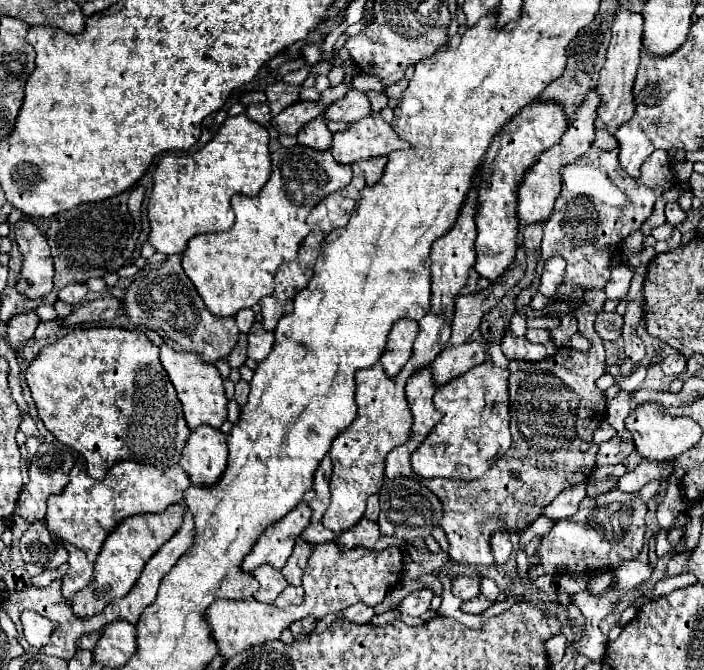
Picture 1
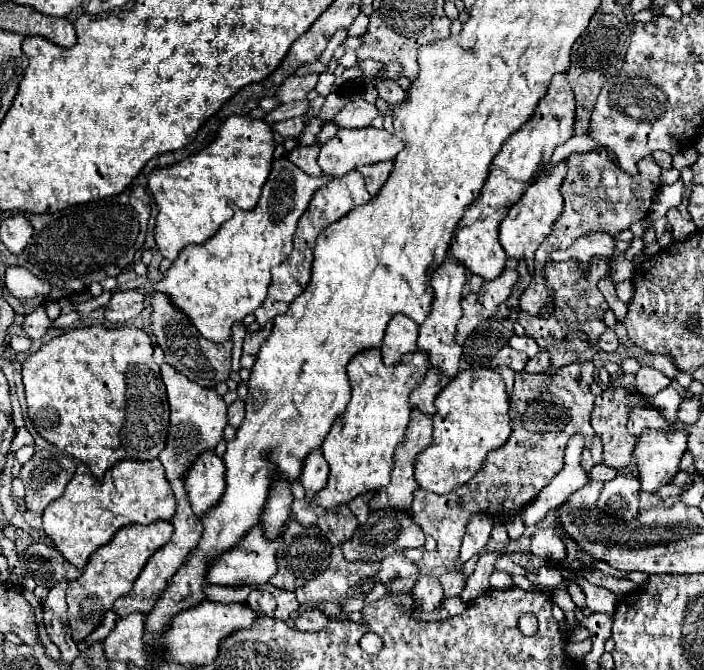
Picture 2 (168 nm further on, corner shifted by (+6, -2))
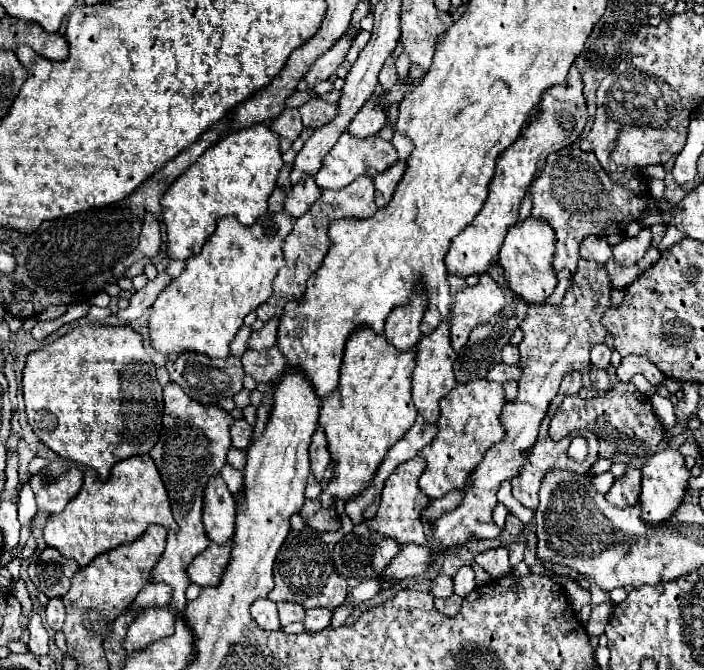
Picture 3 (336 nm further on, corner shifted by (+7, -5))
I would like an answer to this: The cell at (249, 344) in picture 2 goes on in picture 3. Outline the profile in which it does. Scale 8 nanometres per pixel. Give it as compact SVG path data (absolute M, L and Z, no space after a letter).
M274 315L270 321L264 323L262 329L254 331L248 339L248 347L250 349L270 349L276 345L276 335L278 335L278 321L280 317Z

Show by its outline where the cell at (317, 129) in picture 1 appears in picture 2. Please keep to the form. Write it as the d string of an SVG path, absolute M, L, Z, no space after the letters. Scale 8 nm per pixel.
M315 142L315 144L311 144L311 146L295 146L291 152L289 152L289 158L291 158L291 162L295 162L297 166L301 166L301 170L305 170L307 174L313 174L313 176L317 176L317 174L323 174L321 172L321 168L319 168L319 164L317 164L317 154L319 154L319 150L321 150L321 146Z

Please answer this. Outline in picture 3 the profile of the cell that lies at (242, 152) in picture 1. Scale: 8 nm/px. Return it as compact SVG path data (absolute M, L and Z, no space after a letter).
M252 125L230 133L170 185L162 197L164 223L168 235L168 257L186 261L202 251L206 239L214 233L220 217L236 217L242 225L254 225L268 209L276 177L282 169L280 137L266 125Z

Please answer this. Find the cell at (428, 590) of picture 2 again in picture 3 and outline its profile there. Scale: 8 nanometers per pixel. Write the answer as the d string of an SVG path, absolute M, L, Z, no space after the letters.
M438 575L438 579L432 581L430 593L434 597L444 597L444 599L450 597L454 593L454 581L452 581L452 577L450 575Z

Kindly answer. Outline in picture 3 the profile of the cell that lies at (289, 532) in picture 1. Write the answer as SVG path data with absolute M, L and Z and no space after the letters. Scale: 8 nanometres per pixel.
M228 541L226 545L210 543L208 549L204 549L200 555L196 555L192 559L192 563L186 567L188 579L200 587L218 585L228 561L230 561L230 549L232 549L232 541Z

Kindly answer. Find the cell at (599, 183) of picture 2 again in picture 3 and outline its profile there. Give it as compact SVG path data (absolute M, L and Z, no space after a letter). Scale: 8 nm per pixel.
M570 145L560 149L560 153L548 155L546 167L542 169L540 177L530 185L530 195L530 215L538 215L556 233L552 269L556 273L558 285L552 293L552 305L560 305L560 299L572 287L572 275L576 273L576 265L580 259L578 247L582 239L588 235L624 235L628 223L638 221L642 217L650 197L650 187L646 179L638 177L632 177L626 185L616 185L604 173L604 169L600 169L600 163L596 161L594 153Z

